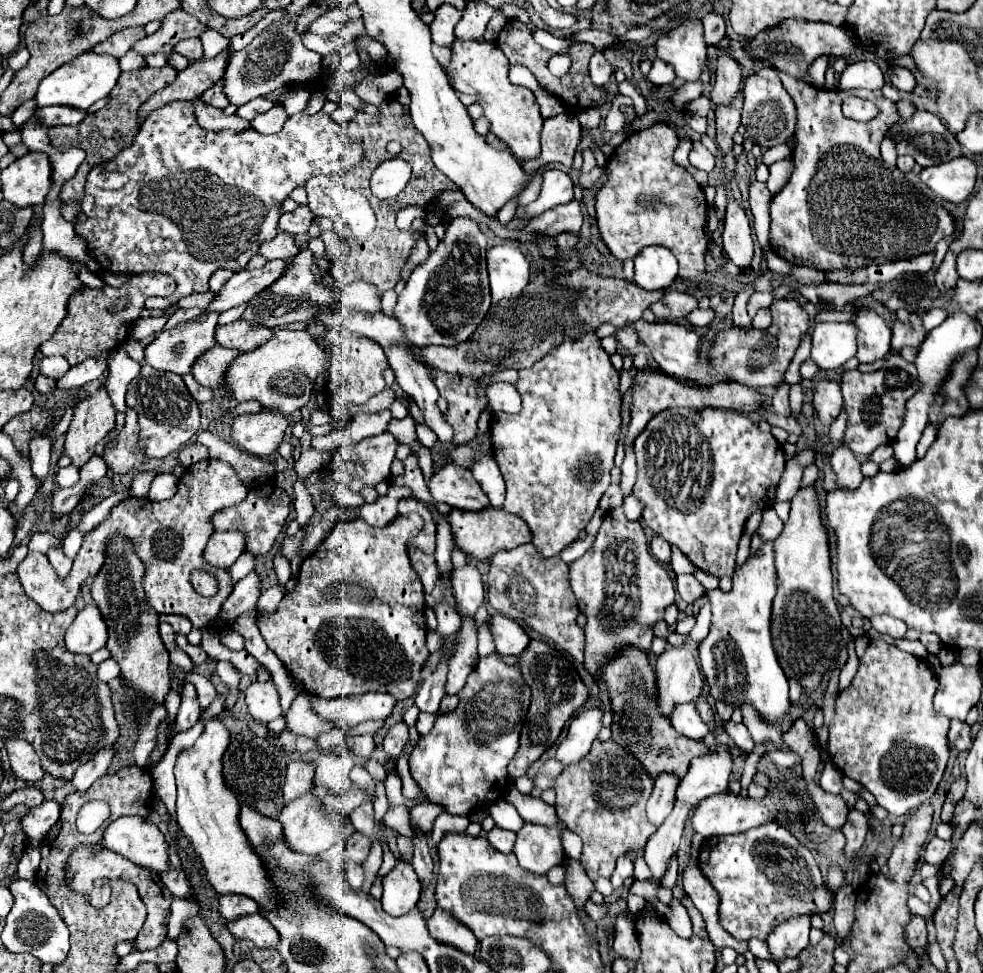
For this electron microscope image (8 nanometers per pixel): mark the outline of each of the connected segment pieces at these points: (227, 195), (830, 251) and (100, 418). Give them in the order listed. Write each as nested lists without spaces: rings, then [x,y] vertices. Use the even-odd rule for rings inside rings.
[[[172,102],[172,104],[166,104],[166,108],[160,108],[156,112],[152,112],[140,126],[134,142],[124,148],[118,156],[112,158],[112,168],[110,172],[114,176],[102,176],[102,166],[94,166],[88,174],[88,180],[86,180],[86,190],[84,190],[84,198],[82,200],[76,200],[76,202],[68,202],[68,204],[62,204],[62,216],[68,220],[68,222],[74,222],[76,216],[80,212],[84,212],[88,216],[88,220],[84,224],[76,224],[74,230],[78,236],[82,236],[88,244],[88,252],[94,256],[94,260],[100,264],[100,268],[104,272],[112,272],[112,274],[142,274],[142,272],[164,272],[164,274],[170,274],[174,276],[178,288],[174,292],[174,302],[178,298],[184,298],[184,296],[190,296],[194,292],[208,292],[208,280],[210,276],[218,270],[218,268],[228,268],[232,272],[240,272],[246,268],[246,264],[250,262],[250,258],[254,254],[258,254],[260,250],[260,244],[264,240],[272,240],[276,234],[278,234],[278,218],[282,216],[282,202],[288,198],[288,194],[298,188],[298,186],[304,186],[310,178],[314,176],[320,176],[320,174],[340,174],[340,172],[346,172],[350,168],[354,168],[360,160],[362,160],[362,146],[352,142],[348,136],[346,136],[346,130],[334,122],[332,116],[324,114],[322,110],[316,112],[316,114],[294,114],[286,120],[282,132],[278,134],[272,134],[272,136],[264,136],[252,128],[244,130],[244,132],[228,132],[228,130],[220,130],[220,132],[210,132],[210,130],[204,130],[198,122],[196,122],[196,116],[192,114],[192,104],[190,102]]]
[[[778,72],[778,76],[798,108],[798,124],[792,154],[796,168],[788,184],[770,202],[772,252],[794,266],[810,266],[822,272],[844,268],[858,270],[870,264],[884,264],[934,252],[936,244],[956,230],[954,216],[942,204],[928,200],[896,166],[886,166],[880,156],[882,138],[886,136],[888,128],[898,122],[896,104],[892,100],[886,100],[880,90],[824,90],[784,72]],[[848,94],[872,100],[880,108],[880,114],[870,122],[848,122],[848,118],[842,114],[842,102]]]
[[[102,386],[88,400],[80,400],[74,406],[74,418],[66,432],[64,454],[72,458],[74,466],[84,466],[94,454],[96,446],[114,430],[116,408]]]

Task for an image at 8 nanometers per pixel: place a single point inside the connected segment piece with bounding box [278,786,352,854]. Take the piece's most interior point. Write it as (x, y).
(307, 829)

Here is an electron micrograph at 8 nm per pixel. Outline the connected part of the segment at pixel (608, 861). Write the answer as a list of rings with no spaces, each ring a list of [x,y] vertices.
[[[596,740],[588,756],[584,756],[580,764],[572,764],[572,768],[566,768],[558,776],[554,808],[558,818],[562,818],[568,824],[568,828],[582,838],[584,850],[580,862],[586,868],[590,880],[596,880],[598,876],[610,878],[616,866],[616,858],[626,852],[642,850],[644,844],[648,842],[648,836],[656,832],[656,826],[650,824],[646,818],[646,800],[650,798],[652,786],[654,786],[654,778],[650,778],[648,772],[644,772],[644,768],[636,764],[636,758],[624,752],[624,748],[620,748],[620,744],[616,744],[614,740],[606,740],[606,742]]]

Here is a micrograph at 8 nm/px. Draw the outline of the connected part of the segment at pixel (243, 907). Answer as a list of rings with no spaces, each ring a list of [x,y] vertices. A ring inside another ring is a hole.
[[[236,894],[220,896],[220,914],[224,920],[236,920],[242,914],[254,914],[256,910],[258,904],[248,896],[236,896]]]

